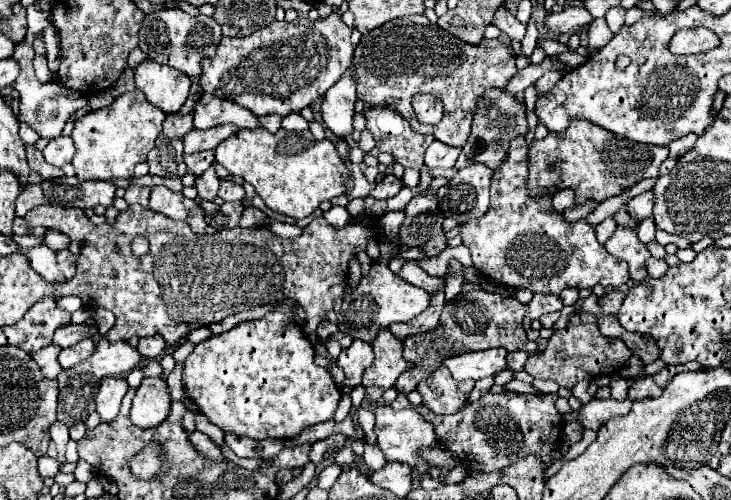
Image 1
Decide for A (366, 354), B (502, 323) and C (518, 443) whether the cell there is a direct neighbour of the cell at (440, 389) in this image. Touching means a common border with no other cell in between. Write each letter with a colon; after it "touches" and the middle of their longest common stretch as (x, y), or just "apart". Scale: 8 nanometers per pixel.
A: apart
B: touches (428, 375)
C: touches (445, 413)

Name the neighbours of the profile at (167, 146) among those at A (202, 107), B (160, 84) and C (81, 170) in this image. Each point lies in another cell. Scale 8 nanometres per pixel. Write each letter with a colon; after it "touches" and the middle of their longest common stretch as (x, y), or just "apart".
A: apart
B: apart
C: touches (152, 148)

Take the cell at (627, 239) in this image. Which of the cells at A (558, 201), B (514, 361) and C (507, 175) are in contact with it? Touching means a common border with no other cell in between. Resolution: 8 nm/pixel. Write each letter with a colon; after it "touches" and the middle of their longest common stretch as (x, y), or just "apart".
A: apart
B: apart
C: touches (620, 259)

